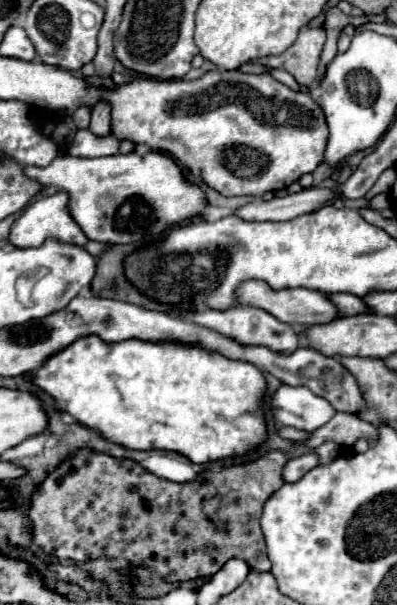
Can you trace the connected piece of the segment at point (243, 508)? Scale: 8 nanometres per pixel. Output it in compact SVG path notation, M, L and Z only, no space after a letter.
M79 449L71 459L51 471L33 491L27 519L31 523L31 539L47 555L71 559L75 563L89 559L125 559L133 565L155 569L165 581L189 581L215 575L229 559L243 559L251 569L271 571L267 559L259 517L265 501L281 489L283 467L289 457L283 451L269 451L255 461L235 463L221 471L203 471L193 481L173 483L145 471L131 459L115 459L107 453Z

